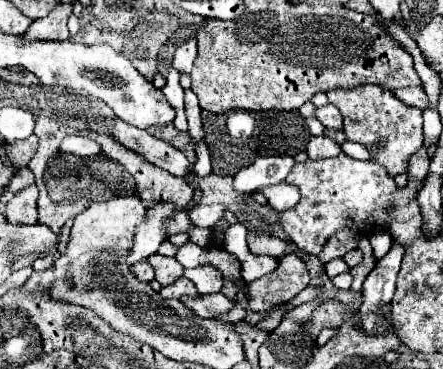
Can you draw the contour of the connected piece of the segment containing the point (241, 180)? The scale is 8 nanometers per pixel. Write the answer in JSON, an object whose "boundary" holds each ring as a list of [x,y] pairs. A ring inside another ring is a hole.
{"boundary":[[[288,155],[274,157],[258,157],[250,167],[240,169],[234,175],[234,187],[242,193],[252,193],[268,185],[282,183],[290,173],[294,159]]]}

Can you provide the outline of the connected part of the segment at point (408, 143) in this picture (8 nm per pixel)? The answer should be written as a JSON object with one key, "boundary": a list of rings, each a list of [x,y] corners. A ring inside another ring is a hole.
{"boundary":[[[358,85],[352,89],[334,89],[328,91],[328,101],[338,107],[338,111],[344,117],[344,133],[350,141],[364,143],[374,161],[384,165],[388,173],[394,177],[406,169],[406,163],[412,153],[416,153],[422,147],[424,135],[422,135],[422,111],[416,107],[410,107],[394,97],[394,91],[384,89],[380,85]]]}

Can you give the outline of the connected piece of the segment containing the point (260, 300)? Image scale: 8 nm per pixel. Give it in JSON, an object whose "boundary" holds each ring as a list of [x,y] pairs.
{"boundary":[[[286,255],[272,273],[250,283],[250,309],[254,313],[270,311],[272,307],[296,297],[308,281],[310,277],[304,261],[296,255]]]}

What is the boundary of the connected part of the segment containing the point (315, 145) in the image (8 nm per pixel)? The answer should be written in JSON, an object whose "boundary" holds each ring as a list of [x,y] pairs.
{"boundary":[[[320,135],[320,137],[310,137],[310,151],[306,151],[310,159],[326,159],[326,157],[336,157],[340,155],[340,145],[328,137],[328,135]]]}

